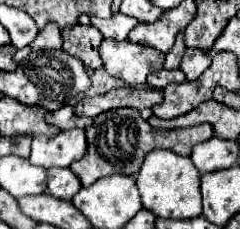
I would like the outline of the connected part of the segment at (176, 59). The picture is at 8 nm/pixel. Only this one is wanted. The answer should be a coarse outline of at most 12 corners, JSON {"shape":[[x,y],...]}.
{"shape":[[183,32],[177,34],[173,48],[165,56],[165,68],[179,68],[185,40]]}

